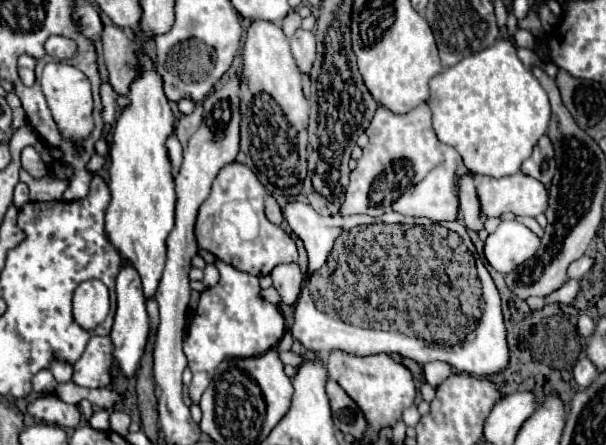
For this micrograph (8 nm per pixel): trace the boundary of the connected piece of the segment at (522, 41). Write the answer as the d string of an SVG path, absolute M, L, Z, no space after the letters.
M519 28L516 34L513 36L514 43L518 47L523 47L527 49L534 49L536 44L536 38L530 34L527 30Z

